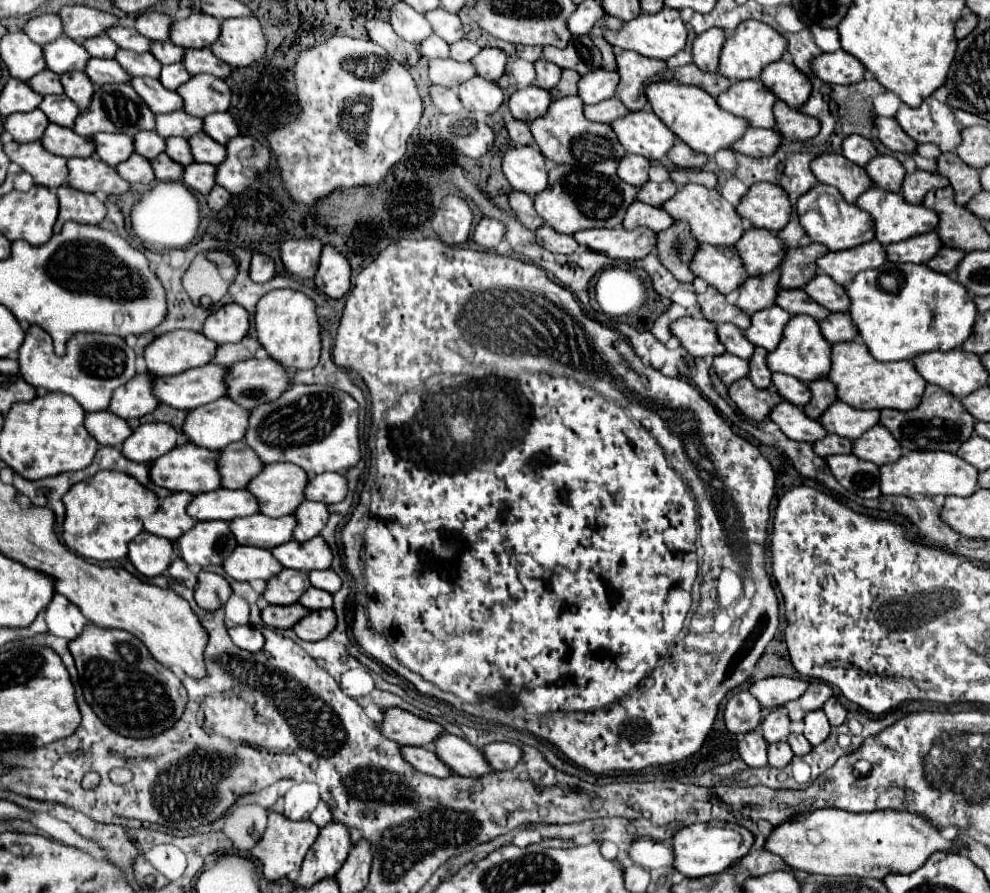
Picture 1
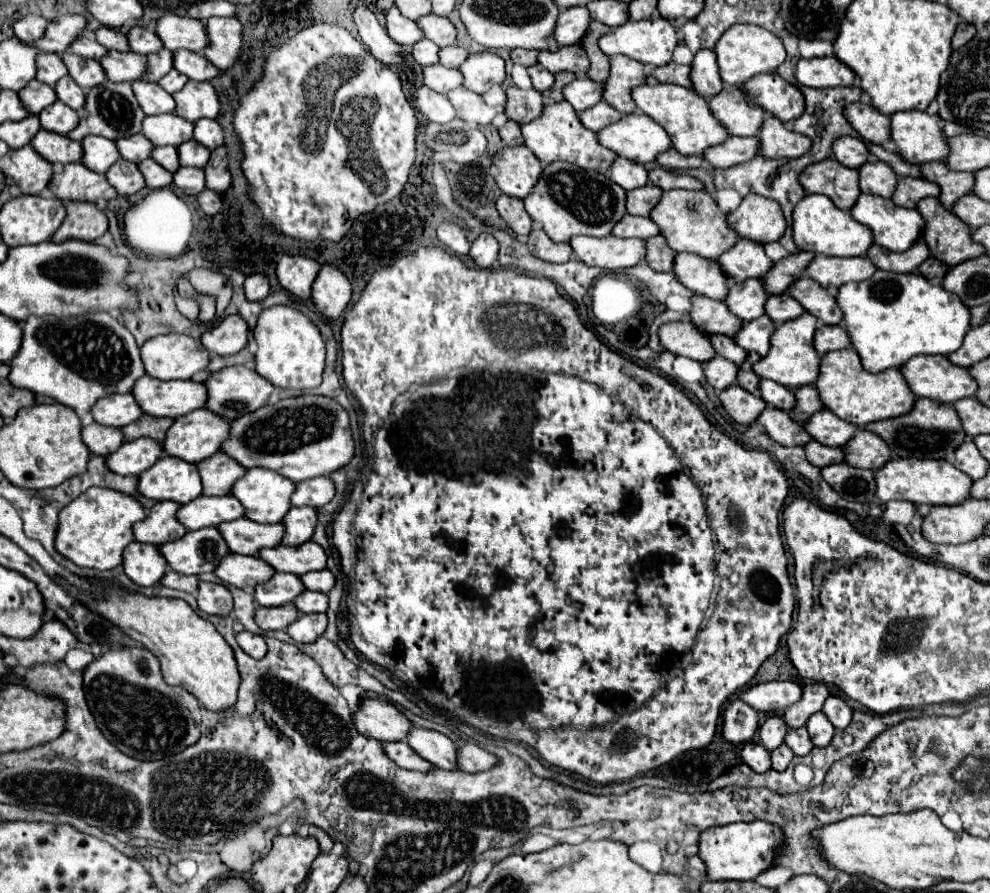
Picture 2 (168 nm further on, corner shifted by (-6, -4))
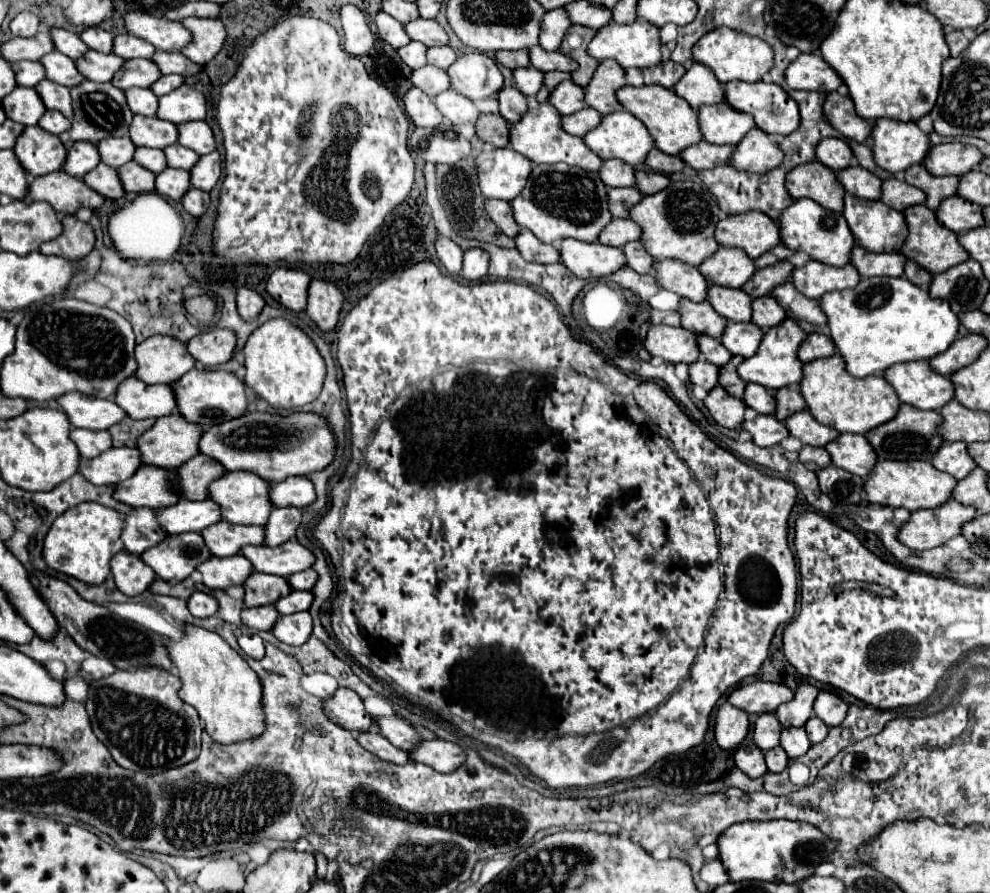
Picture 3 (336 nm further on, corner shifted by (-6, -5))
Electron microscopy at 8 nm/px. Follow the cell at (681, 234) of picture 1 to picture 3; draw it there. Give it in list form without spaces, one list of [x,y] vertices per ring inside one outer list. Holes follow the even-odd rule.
[[[633,241],[633,243],[623,245],[623,255],[625,255],[627,267],[635,269],[637,273],[651,273],[653,257],[643,249],[641,241]]]

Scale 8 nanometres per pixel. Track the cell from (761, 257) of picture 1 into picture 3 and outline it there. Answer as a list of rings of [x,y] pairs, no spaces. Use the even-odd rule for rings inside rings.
[[[719,247],[717,253],[713,253],[713,257],[707,257],[697,269],[709,285],[741,287],[753,277],[755,263],[741,249]]]

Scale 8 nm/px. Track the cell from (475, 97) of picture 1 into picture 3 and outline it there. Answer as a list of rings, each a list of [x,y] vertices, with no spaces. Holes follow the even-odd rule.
[[[447,89],[435,97],[435,105],[441,111],[445,119],[449,119],[453,125],[463,123],[475,123],[479,117],[479,111],[475,103],[463,95],[457,95],[453,89]]]

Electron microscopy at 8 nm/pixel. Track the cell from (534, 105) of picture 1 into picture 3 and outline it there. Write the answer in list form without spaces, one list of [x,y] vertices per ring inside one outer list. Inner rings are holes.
[[[505,87],[499,91],[499,113],[511,115],[505,117],[509,123],[517,123],[521,115],[527,111],[527,97],[513,87]]]

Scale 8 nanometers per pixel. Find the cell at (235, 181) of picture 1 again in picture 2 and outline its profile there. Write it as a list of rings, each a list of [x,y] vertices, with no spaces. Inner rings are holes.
[[[225,146],[211,152],[211,160],[205,166],[205,180],[207,180],[207,188],[217,194],[225,194],[231,188],[231,172],[227,168],[227,148]]]

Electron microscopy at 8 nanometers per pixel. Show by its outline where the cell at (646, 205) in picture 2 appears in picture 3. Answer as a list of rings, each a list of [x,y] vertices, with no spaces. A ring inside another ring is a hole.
[[[609,189],[609,211],[613,215],[627,215],[637,201],[641,201],[641,193],[637,189]]]

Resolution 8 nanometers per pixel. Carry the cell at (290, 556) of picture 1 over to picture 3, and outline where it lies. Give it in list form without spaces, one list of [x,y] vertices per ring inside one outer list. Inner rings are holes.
[[[287,541],[277,547],[247,545],[241,549],[241,555],[251,561],[255,571],[279,577],[289,577],[297,571],[305,571],[315,563],[315,555],[297,541]]]

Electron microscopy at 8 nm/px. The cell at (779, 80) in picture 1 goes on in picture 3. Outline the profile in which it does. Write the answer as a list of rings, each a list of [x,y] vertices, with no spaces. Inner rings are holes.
[[[733,81],[733,83],[725,85],[723,91],[725,91],[727,103],[741,113],[749,113],[753,117],[755,125],[761,131],[765,131],[767,135],[789,135],[799,127],[799,107],[797,107],[797,103],[775,83],[769,83],[769,81],[757,81],[757,83]]]

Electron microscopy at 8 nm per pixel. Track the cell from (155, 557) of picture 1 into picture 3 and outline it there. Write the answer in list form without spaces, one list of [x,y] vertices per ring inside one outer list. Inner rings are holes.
[[[125,551],[117,553],[109,565],[111,565],[111,577],[117,589],[127,597],[135,597],[147,591],[149,583],[155,577],[153,569],[145,567],[145,563],[141,563],[137,555],[131,555]]]

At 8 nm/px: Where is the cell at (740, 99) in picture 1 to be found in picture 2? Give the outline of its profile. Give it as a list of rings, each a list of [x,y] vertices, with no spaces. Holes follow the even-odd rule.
[[[739,86],[715,94],[709,100],[709,108],[715,118],[729,128],[731,136],[757,136],[767,116],[763,108],[747,102],[747,96]]]

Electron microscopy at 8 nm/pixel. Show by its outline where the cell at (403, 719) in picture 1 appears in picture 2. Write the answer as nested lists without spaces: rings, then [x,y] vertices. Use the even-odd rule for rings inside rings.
[[[365,698],[361,702],[361,710],[353,714],[353,724],[361,734],[379,742],[405,740],[409,728],[413,728],[413,724],[403,712],[397,710],[395,704],[381,698]]]

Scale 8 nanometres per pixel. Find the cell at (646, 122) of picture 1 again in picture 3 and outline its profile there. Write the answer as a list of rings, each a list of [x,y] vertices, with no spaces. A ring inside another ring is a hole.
[[[615,111],[601,119],[601,123],[583,137],[585,145],[601,159],[621,159],[629,165],[641,165],[649,149],[653,149],[653,137],[645,125],[629,111]]]

